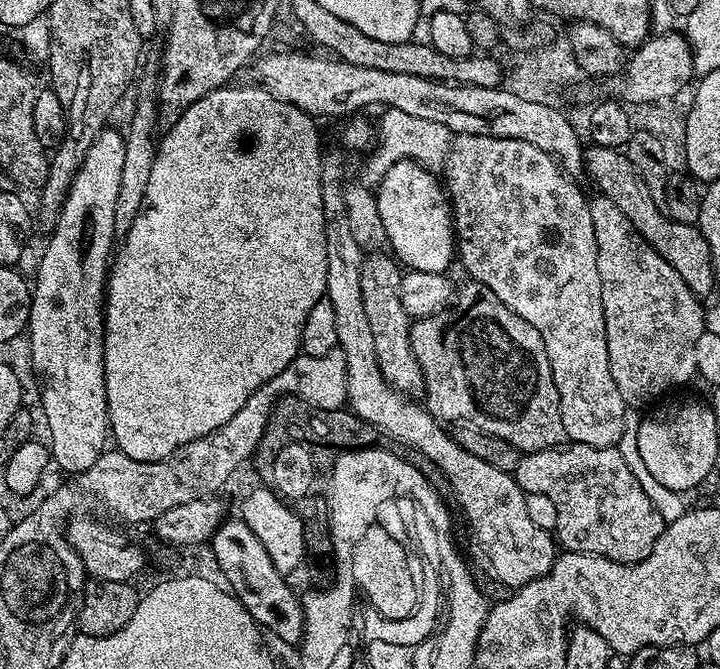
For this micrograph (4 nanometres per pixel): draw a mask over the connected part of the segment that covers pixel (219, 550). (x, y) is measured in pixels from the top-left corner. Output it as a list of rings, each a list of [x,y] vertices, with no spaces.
[[[239,518],[225,519],[210,541],[215,557],[227,581],[233,586],[232,595],[239,598],[242,606],[250,613],[257,624],[269,637],[277,636],[284,644],[299,645],[304,637],[304,613],[302,600],[287,584],[286,576],[275,569],[270,562],[270,554],[266,554],[266,546],[258,542],[258,534],[246,526]]]

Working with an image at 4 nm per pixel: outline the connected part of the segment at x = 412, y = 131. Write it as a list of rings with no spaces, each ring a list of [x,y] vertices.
[[[397,108],[387,109],[383,113],[385,116],[381,118],[380,124],[378,120],[378,127],[374,132],[374,149],[376,148],[376,153],[373,154],[372,157],[369,158],[368,161],[364,164],[364,176],[362,176],[363,183],[369,186],[379,185],[380,180],[386,174],[386,170],[390,170],[390,166],[394,166],[394,162],[398,162],[399,160],[416,160],[420,165],[429,170],[440,170],[444,167],[444,160],[448,156],[448,151],[452,148],[452,142],[454,139],[454,133],[451,132],[446,126],[442,126],[442,122],[430,122],[426,118],[417,118],[415,116],[411,116],[411,114],[405,114],[404,111],[398,110]]]

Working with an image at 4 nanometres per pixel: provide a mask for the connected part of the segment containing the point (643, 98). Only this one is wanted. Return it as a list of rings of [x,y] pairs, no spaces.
[[[664,30],[659,34],[649,35],[636,52],[627,57],[620,85],[616,92],[625,105],[661,102],[672,98],[682,86],[693,83],[696,67],[692,57],[692,46],[683,31]]]

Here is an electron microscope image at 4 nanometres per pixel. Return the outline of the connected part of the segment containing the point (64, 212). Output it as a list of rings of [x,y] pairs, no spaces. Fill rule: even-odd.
[[[105,130],[98,134],[94,146],[86,150],[86,158],[74,178],[74,182],[68,191],[66,202],[60,211],[60,217],[56,223],[56,229],[47,237],[48,245],[44,248],[44,257],[40,260],[40,265],[36,268],[36,282],[31,285],[32,305],[30,306],[29,322],[26,329],[26,339],[28,338],[28,348],[32,351],[32,364],[36,367],[38,375],[44,379],[44,393],[40,396],[40,404],[44,407],[44,420],[48,423],[48,436],[51,451],[54,453],[54,464],[61,473],[73,472],[79,474],[90,470],[94,462],[106,450],[104,443],[110,440],[110,425],[108,423],[108,399],[106,398],[106,382],[104,381],[104,294],[106,291],[106,281],[108,278],[108,269],[110,267],[110,257],[114,252],[114,243],[117,239],[114,230],[114,202],[118,199],[118,181],[122,179],[122,162],[126,159],[126,146],[124,145],[124,136],[121,133]]]

